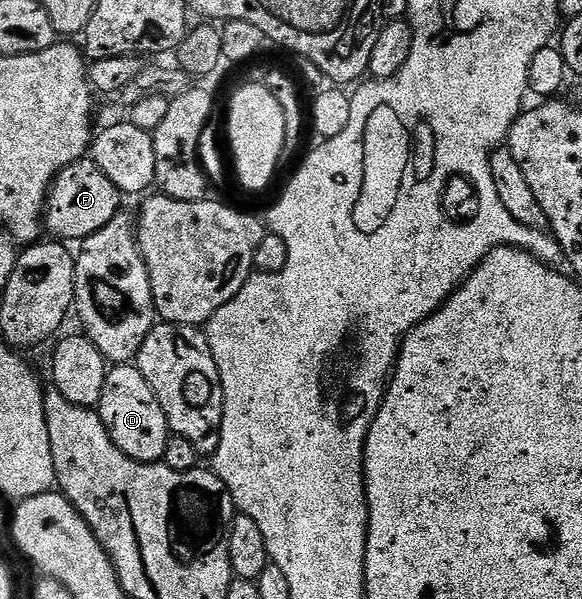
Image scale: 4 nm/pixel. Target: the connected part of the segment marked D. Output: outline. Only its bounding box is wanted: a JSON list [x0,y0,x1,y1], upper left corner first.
[97,363,169,462]

